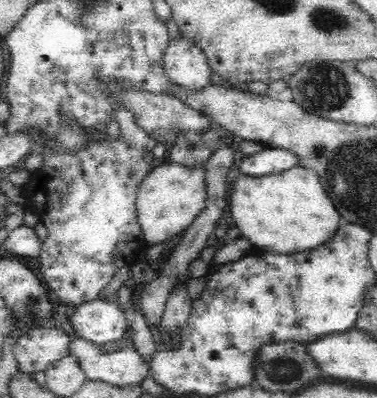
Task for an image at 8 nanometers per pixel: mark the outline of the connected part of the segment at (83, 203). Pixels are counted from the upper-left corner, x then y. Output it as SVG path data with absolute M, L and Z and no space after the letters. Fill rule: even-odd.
M117 111L116 120L121 127L121 137L111 139L95 138L75 153L67 153L63 149L45 147L43 165L37 171L37 179L31 179L23 187L23 195L27 199L29 211L33 211L49 231L45 243L41 243L39 253L41 275L45 277L45 285L69 305L78 306L98 298L99 292L113 279L113 275L121 267L132 266L140 251L149 247L139 228L135 198L138 197L139 185L146 179L154 164L145 161L145 151L149 153L158 141L139 128L135 116L127 111Z

